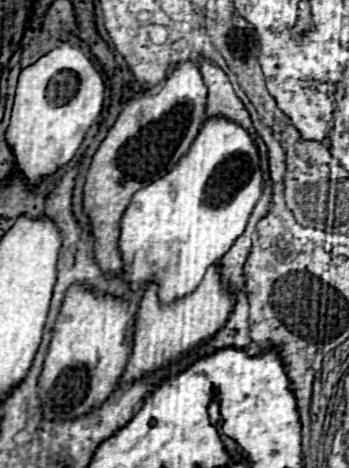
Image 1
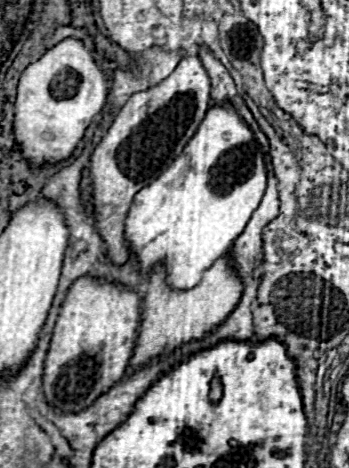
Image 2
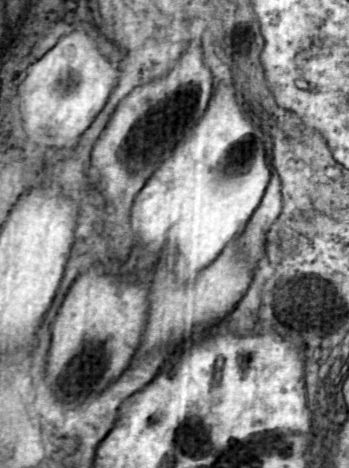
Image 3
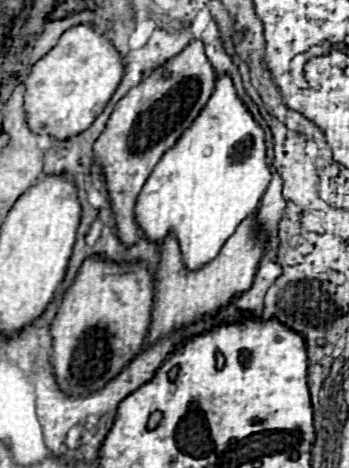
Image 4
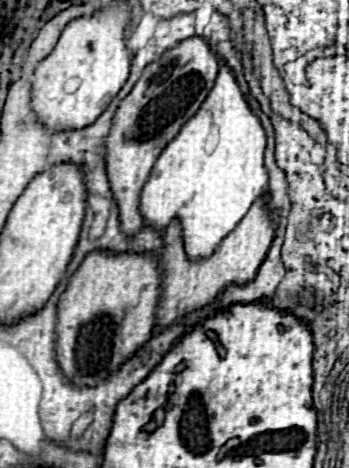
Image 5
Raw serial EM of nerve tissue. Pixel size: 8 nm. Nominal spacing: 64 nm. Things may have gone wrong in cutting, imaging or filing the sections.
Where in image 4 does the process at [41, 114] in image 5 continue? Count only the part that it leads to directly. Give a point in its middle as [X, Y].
[69, 88]

